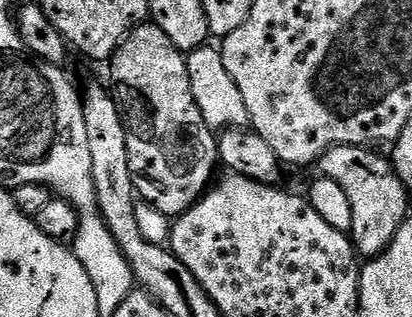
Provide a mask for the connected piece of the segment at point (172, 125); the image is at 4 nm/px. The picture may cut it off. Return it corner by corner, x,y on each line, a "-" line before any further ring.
148,21
120,43
109,66
111,79
117,86
143,95
139,103
143,116
139,123
130,124
127,136
129,169
140,180
151,182
138,184
138,198
152,203
163,215
183,215
207,194
216,178
215,167
220,166
219,140
216,132
205,125
205,117
201,117
201,109
193,101
184,52
177,50
173,41

